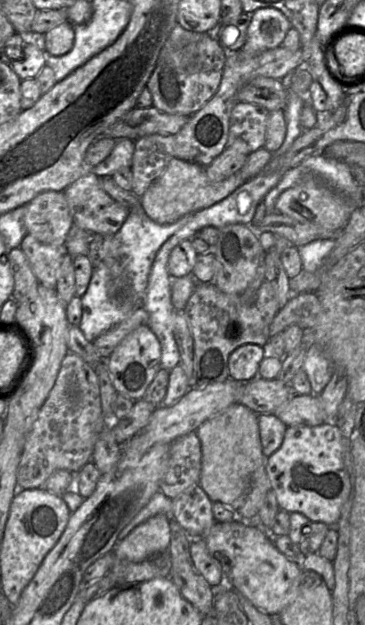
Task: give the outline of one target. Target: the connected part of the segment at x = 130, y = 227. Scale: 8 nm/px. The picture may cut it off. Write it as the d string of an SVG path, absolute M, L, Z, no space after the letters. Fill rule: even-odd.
M139 206L131 210L128 218L123 223L119 231L114 234L125 247L125 253L128 257L127 272L139 304L141 303L141 300L146 292L151 268L159 249L165 241L177 231L184 227L189 228L192 226L194 224L192 221L193 217L197 212L198 211L194 211L186 214L171 224L158 224L145 213L142 206Z

